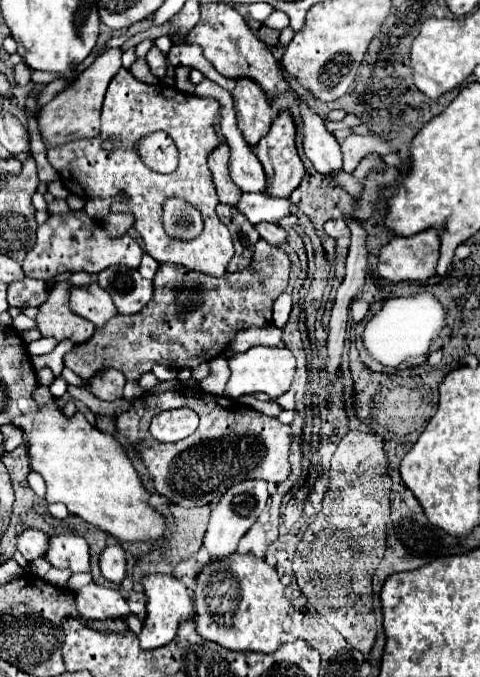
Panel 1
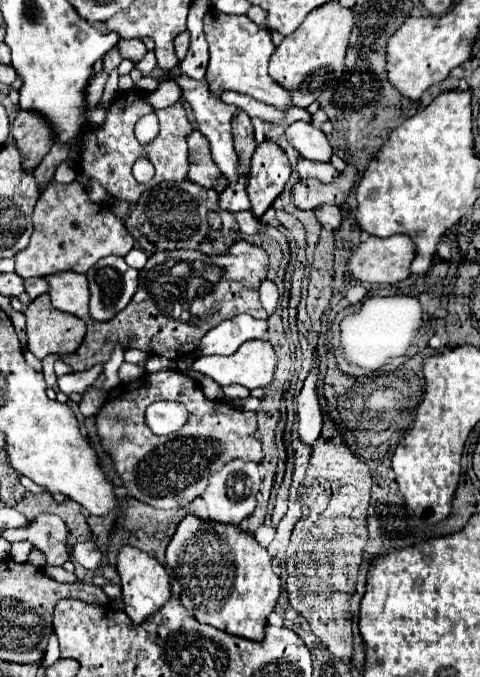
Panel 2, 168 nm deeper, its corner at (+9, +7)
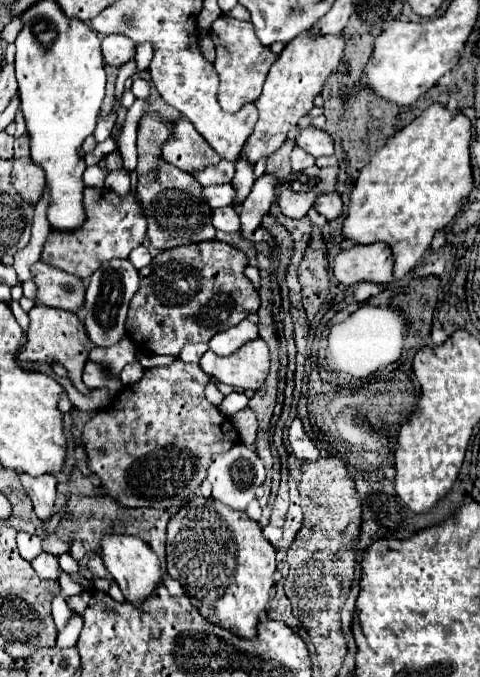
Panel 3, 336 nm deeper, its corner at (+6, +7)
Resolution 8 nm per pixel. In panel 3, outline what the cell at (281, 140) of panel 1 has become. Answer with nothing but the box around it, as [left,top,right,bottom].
[241,172,277,234]

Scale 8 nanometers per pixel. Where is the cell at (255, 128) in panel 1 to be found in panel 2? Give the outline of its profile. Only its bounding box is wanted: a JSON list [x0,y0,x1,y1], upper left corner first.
[234,110,256,178]

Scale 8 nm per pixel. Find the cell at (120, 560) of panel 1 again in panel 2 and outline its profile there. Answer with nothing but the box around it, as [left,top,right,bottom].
[72,542,100,570]

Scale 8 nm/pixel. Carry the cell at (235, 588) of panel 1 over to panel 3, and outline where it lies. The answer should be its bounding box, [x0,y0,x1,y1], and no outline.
[167,498,277,638]

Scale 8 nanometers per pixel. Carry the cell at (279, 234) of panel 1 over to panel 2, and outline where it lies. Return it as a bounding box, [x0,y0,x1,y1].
[234,212,258,234]

